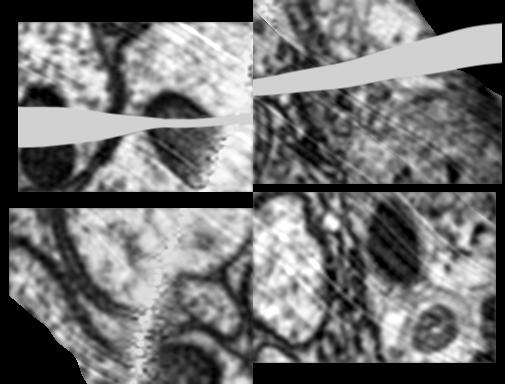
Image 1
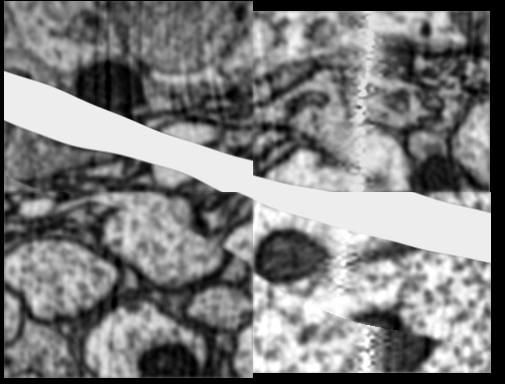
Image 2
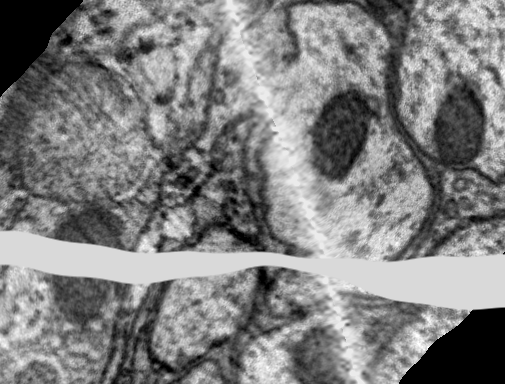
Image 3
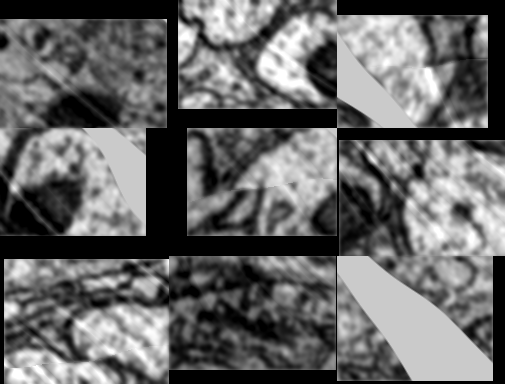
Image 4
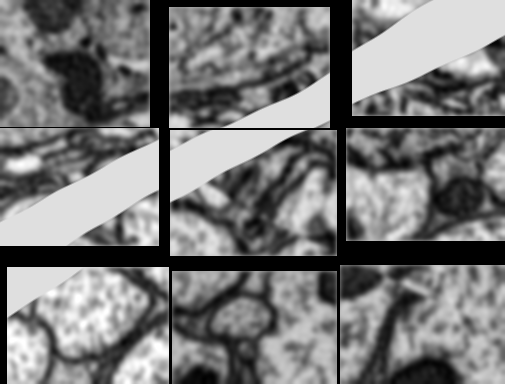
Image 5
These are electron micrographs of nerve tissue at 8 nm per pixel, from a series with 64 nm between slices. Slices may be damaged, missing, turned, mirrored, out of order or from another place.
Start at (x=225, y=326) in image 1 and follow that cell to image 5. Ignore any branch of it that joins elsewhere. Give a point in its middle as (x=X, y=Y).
(x=245, y=317)

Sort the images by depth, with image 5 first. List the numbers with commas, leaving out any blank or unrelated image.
5, 2, 3, 4, 1

